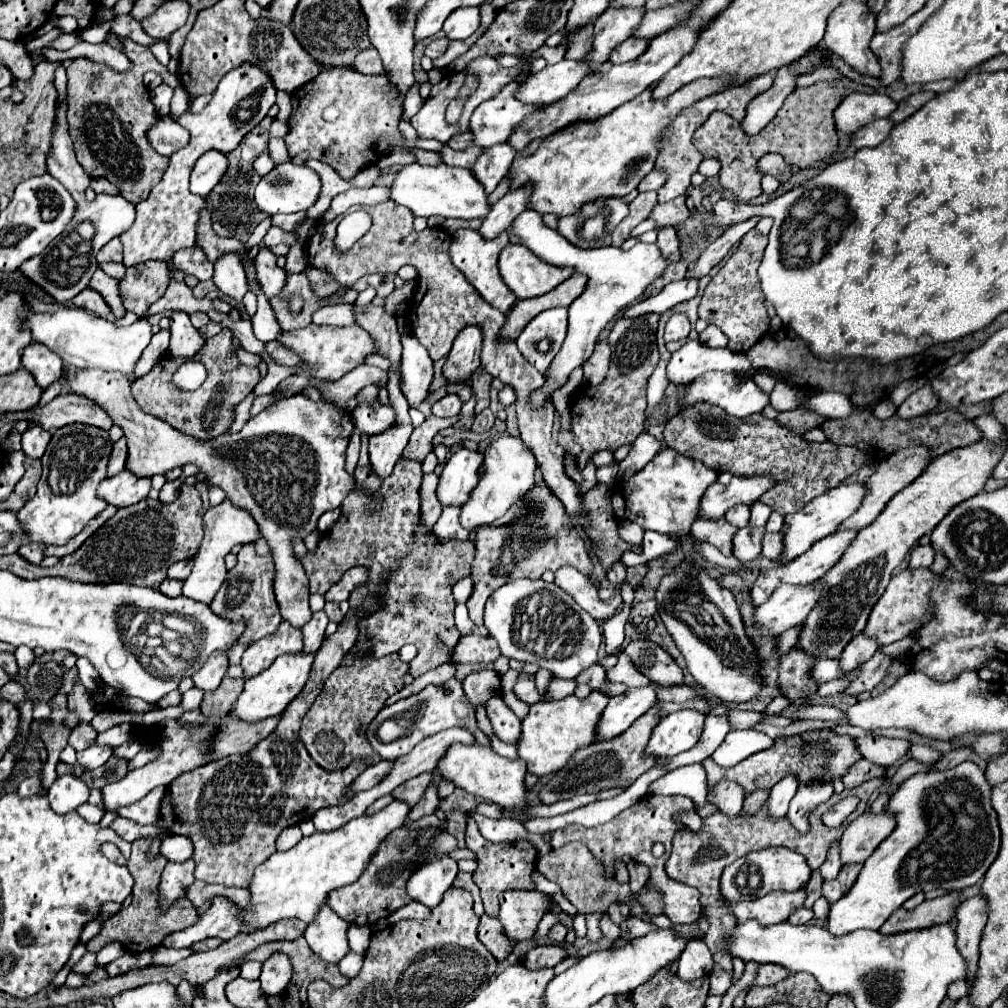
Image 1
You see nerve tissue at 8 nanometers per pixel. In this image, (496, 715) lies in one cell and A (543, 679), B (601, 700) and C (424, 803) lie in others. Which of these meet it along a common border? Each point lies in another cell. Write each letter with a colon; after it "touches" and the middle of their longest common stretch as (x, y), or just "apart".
A: apart
B: touches (519, 732)
C: apart

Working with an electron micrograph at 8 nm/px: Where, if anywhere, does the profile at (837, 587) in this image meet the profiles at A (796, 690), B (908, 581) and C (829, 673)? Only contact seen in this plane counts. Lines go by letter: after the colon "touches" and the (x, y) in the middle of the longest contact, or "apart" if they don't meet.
A: touches (804, 652)
B: touches (876, 603)
C: touches (825, 659)

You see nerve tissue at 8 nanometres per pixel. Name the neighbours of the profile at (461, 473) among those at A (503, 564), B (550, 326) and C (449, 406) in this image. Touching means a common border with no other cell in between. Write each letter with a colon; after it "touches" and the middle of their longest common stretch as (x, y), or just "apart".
A: apart
B: apart
C: apart

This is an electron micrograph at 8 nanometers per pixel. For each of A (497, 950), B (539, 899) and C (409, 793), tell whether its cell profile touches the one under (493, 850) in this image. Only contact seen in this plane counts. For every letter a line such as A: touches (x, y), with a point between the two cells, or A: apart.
A: touches (490, 916)
B: touches (507, 890)
C: apart

